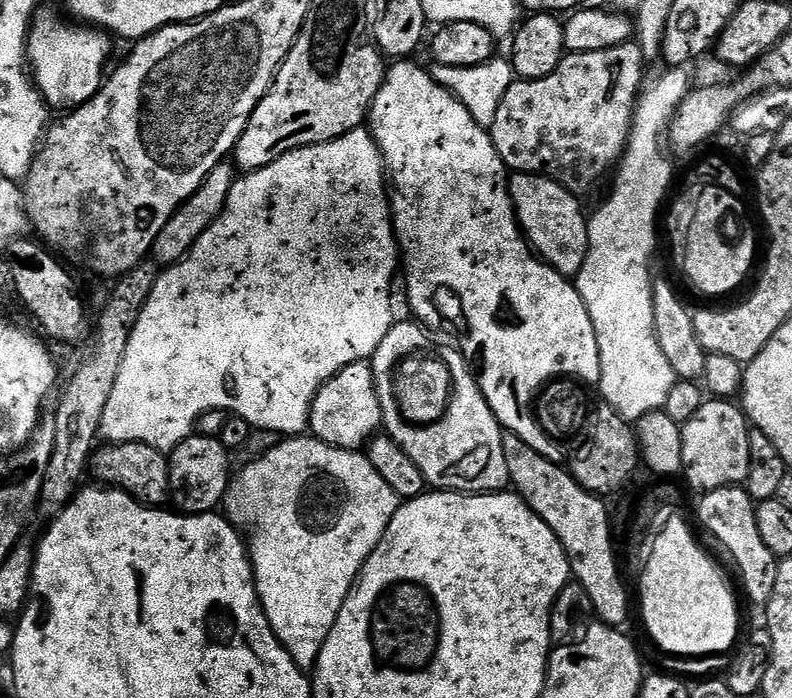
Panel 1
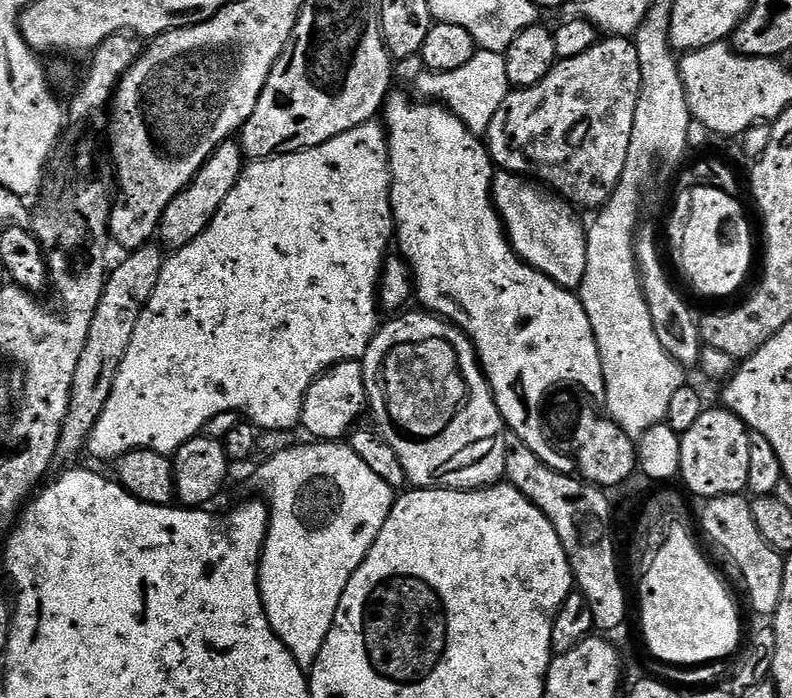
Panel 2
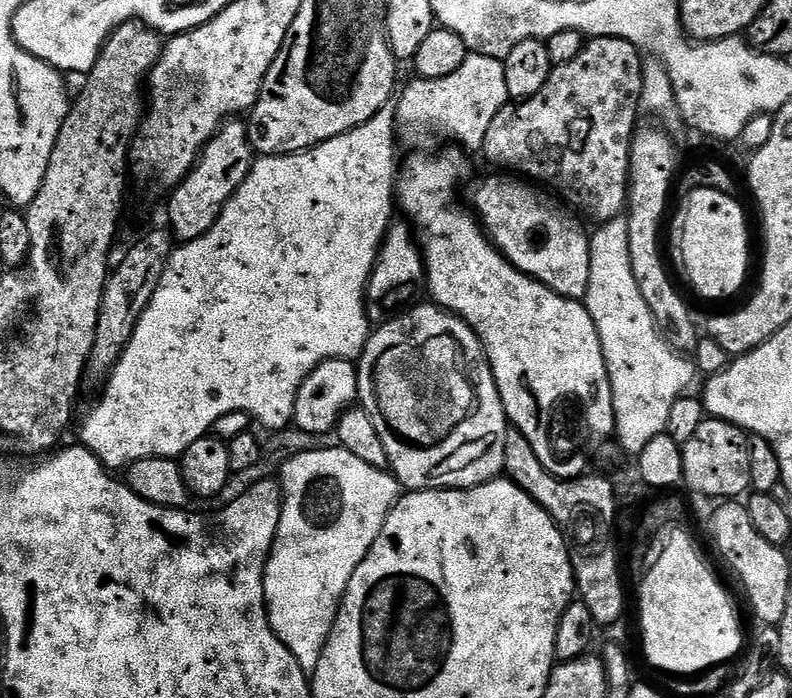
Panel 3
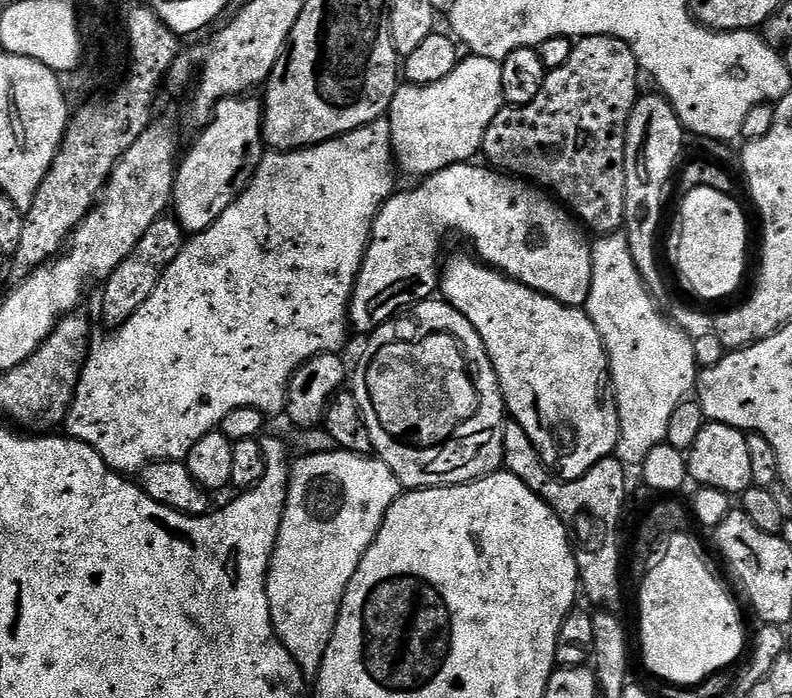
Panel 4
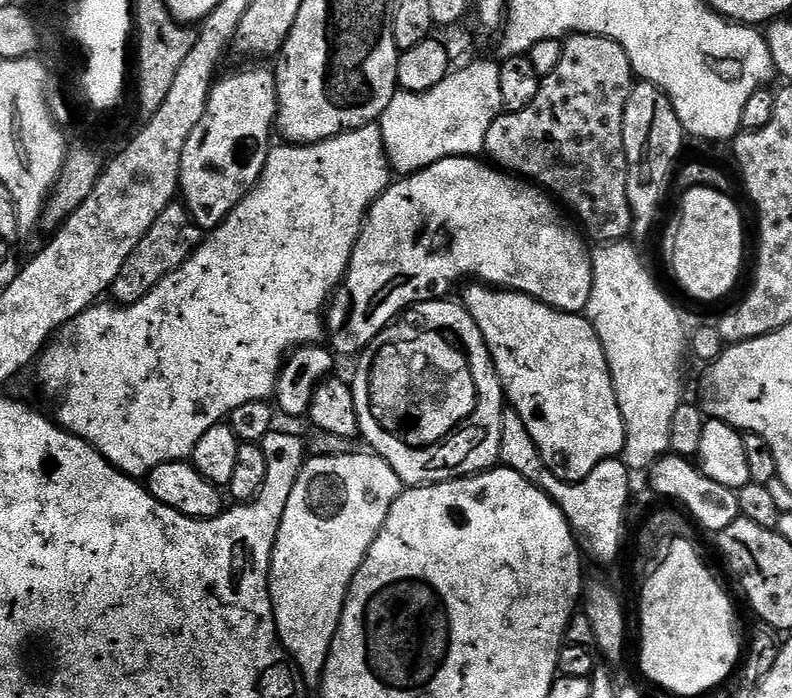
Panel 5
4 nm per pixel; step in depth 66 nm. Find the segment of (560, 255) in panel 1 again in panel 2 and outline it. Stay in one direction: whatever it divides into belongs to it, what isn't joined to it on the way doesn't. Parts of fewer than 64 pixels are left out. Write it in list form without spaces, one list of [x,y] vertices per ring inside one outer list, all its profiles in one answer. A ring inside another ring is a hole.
[[[503,170],[497,171],[492,181],[492,200],[504,222],[513,250],[527,264],[547,274],[558,286],[579,289],[582,278],[586,278],[588,233],[576,217],[577,209],[557,193],[545,191],[539,183]]]

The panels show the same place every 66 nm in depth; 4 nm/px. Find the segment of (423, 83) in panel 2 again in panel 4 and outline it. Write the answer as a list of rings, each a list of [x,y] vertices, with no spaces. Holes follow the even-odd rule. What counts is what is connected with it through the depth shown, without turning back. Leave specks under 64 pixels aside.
[[[465,55],[442,82],[401,83],[386,113],[399,171],[409,172],[415,178],[427,178],[452,164],[479,157],[486,130],[490,130],[490,122],[494,122],[503,107],[502,63],[490,58]]]

